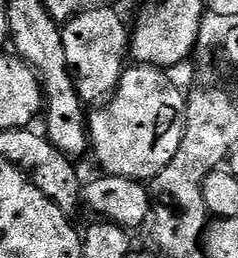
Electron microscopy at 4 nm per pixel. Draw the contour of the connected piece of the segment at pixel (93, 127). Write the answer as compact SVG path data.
M131 65L123 69L122 79L113 98L105 104L99 105L98 110L88 118L88 142L92 147L92 154L98 157L103 171L112 176L137 178L139 180L153 180L176 156L176 148L180 148L180 140L184 140L186 127L186 99L187 95L169 78L165 69L157 66Z

